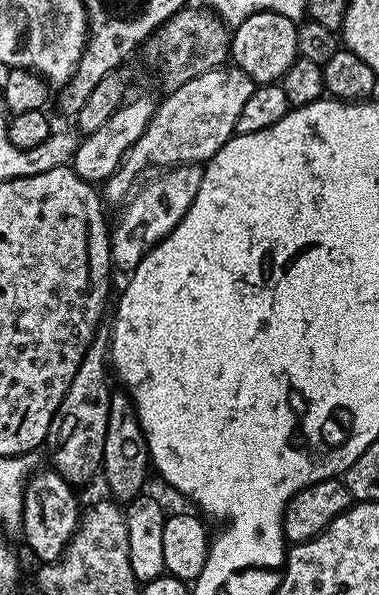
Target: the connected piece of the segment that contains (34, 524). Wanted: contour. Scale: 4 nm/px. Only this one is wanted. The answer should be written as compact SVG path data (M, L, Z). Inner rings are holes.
M54 468L36 471L27 478L27 486L23 488L23 512L21 514L21 534L23 541L31 548L36 562L57 561L67 549L68 543L79 526L81 504L73 486Z

